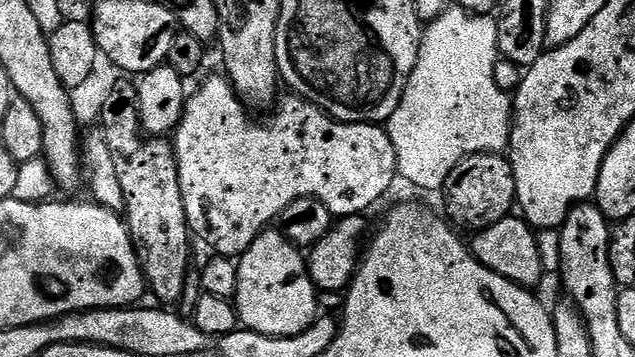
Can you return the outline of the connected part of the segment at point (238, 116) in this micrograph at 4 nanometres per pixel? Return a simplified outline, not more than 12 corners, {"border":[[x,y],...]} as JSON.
{"border":[[227,75],[174,133],[191,235],[239,258],[315,198],[367,213],[397,183],[378,124],[295,94],[259,128]]}

